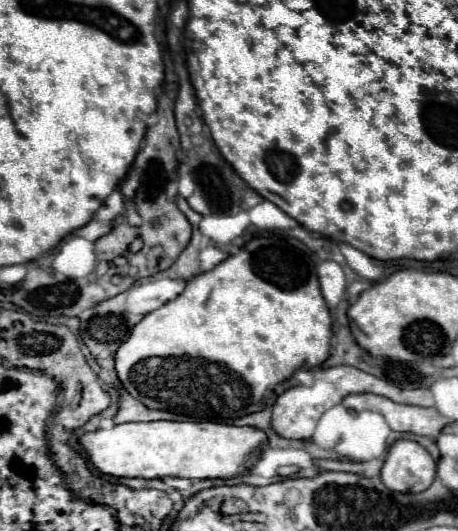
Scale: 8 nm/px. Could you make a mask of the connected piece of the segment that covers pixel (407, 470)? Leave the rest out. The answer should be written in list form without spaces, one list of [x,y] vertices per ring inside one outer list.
[[[398,439],[390,445],[384,467],[380,471],[382,483],[398,493],[420,493],[432,485],[436,477],[436,461],[416,441]]]

